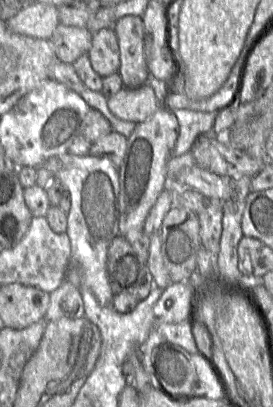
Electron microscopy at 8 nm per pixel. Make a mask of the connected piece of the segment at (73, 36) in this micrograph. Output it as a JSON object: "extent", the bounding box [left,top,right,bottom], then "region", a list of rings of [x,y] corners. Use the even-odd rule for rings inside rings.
{"extent":[50,25,93,64],"region":[[[62,25],[55,28],[50,41],[56,58],[61,62],[73,64],[82,54],[88,53],[92,45],[93,33],[86,27]]]}

